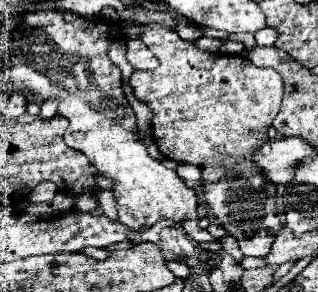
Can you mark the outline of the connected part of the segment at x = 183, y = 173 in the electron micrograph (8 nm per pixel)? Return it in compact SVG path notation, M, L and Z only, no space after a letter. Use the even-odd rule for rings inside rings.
M181 163L181 165L177 167L177 175L179 175L185 183L197 183L199 177L201 177L201 171L199 171L195 165Z

